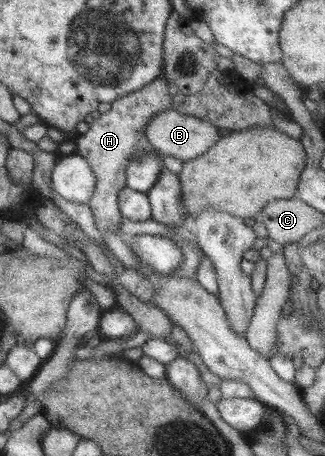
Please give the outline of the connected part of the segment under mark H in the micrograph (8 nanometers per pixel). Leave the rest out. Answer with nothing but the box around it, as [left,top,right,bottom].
[74,75,174,234]

